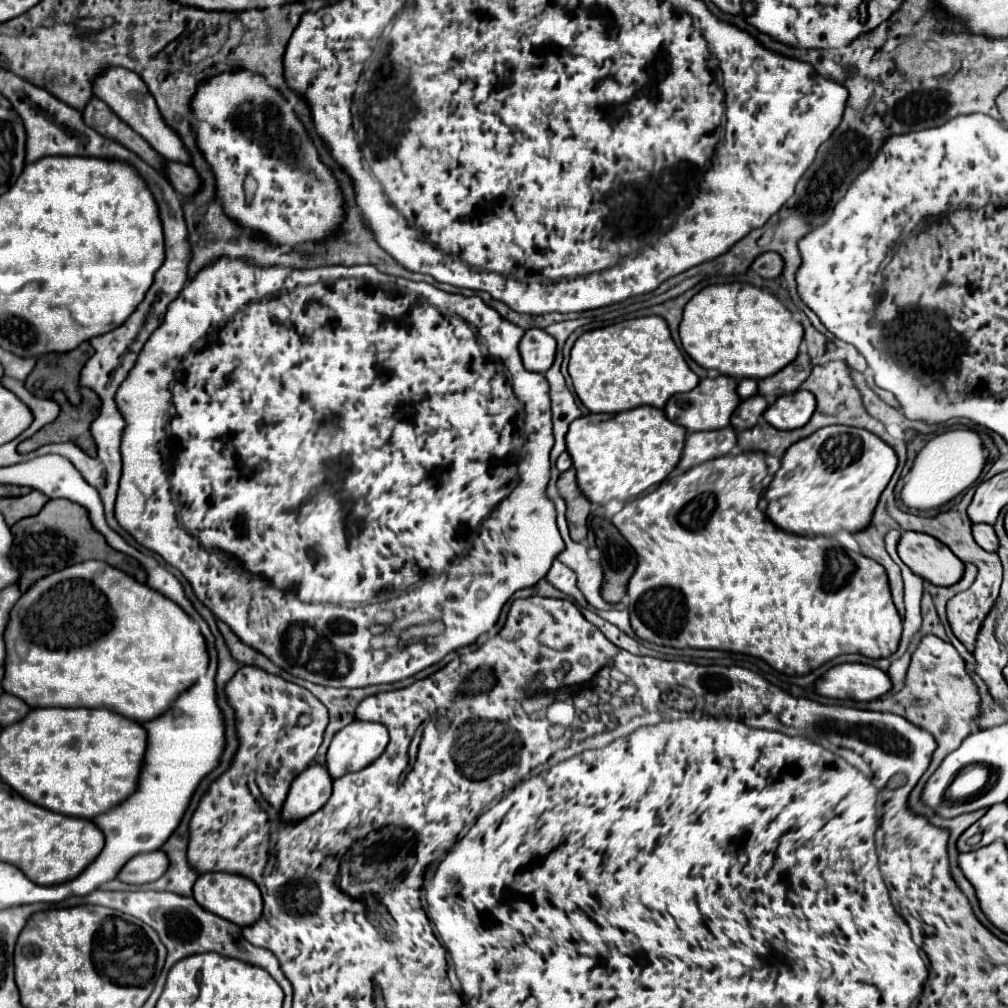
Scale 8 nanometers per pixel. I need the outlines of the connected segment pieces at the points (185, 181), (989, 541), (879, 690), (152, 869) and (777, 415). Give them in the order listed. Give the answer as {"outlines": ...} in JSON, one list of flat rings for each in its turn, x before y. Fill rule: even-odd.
{"outlines":[[[167,162,165,164,165,176,169,178,169,182,173,184,173,188,179,194,195,194,195,190,199,188,199,174,195,168,187,166,187,164,177,164,177,162]],[[975,524,973,526,973,536,977,540,977,544,989,552,997,552,999,550,999,538,995,534,995,528,991,524]],[[839,664,815,682,815,690,821,696,857,702,877,700,891,688,889,674,869,664]],[[163,850,137,854,123,866,123,870,119,872,119,880,127,884,149,884,149,882,155,882,155,878,161,878,167,866,169,862]],[[797,390,793,396,777,398,763,414,763,418,777,430,795,430,809,422,815,412,815,396,807,390]]]}

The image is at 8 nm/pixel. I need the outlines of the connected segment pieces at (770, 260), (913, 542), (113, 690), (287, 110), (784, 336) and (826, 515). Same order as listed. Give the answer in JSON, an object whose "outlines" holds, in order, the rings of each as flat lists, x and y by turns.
{"outlines":[[[765,252,751,264,751,270,757,272,761,278,777,278,783,270,783,260,775,252]],[[903,532,897,550,899,550,899,558,911,568,911,572,921,576,923,580,931,580,935,586,951,586,959,582,959,576,963,576,963,570,965,570,963,562,949,550,949,546,945,546,943,542,939,542,929,534]],[[89,560,89,562,81,562,75,566,63,568,55,574,45,576,39,582,35,582,35,586,31,586,19,598,15,608,11,610,11,620,5,630,5,644,7,644,7,664,5,664,3,688,5,688,5,692,25,700,31,708,45,708,45,706,95,708,95,706,103,706,103,708,115,710,117,714,123,714,125,718,133,718,139,722,153,720,153,718,161,716,165,710,169,710,171,704,175,702,175,698,179,698,179,694,189,690,199,680,199,676,205,674,205,670,209,666,209,652,207,652,205,638,201,636,197,622,193,618,189,618,189,614,185,614,185,610,179,608,179,604,171,602,167,596,159,594,157,590,149,588,147,584,137,582,133,576,125,574,123,570,113,568,107,562,97,562,97,560]],[[247,70,221,74,199,84,191,106,195,112,191,122,197,144,215,172,217,198,223,202,227,216,281,246,319,242,339,226,343,218,343,196,337,182,331,170,319,162,315,146,293,114,293,108,265,78]],[[733,282,713,284,687,302,679,326,683,350,703,368,741,378,765,378,795,360,803,338,803,326,771,294,755,286]],[[825,426,787,448,787,452,781,458,781,468,775,472,775,478,765,492,765,500,769,506,767,515,765,512,763,514,769,516,769,520,785,532,801,536,833,536,843,528,849,532,859,532,867,528,873,510,879,502,879,496,889,484,895,470,895,450,869,430,849,426]]]}

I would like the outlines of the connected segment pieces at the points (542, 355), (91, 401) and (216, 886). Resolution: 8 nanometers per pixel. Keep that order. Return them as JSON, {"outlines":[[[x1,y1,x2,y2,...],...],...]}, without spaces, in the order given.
{"outlines":[[[539,328,525,330,525,336,519,342,519,352,527,370,545,374,555,360,555,338]],[[81,388,81,404,73,406,65,394,61,390,57,390,53,394,53,400,61,406,61,414,55,422,51,422,49,426,43,426,37,434,33,434,29,440,19,444,19,452,31,452,43,444,51,444,51,442,75,442,77,446,81,446,81,450,85,450,89,456,97,454,97,446,93,442,91,436,91,424,99,414,101,408,101,400,97,398,95,392,91,392,89,388]],[[207,872,207,874,199,876,193,886,193,896,209,912,213,912,225,920,231,920,239,926,253,924,261,916,261,910,263,910,261,890,255,886,255,882,249,882,249,878,243,878,243,876,237,876,231,872]]]}

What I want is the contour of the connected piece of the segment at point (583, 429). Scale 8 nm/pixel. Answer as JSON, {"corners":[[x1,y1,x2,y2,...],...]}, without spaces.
{"corners":[[639,406,619,414,581,416,571,422,565,442,577,470,581,492,595,504,607,504,613,498,627,502,653,484,661,484,681,458,685,432,683,426,673,424,661,408]]}

